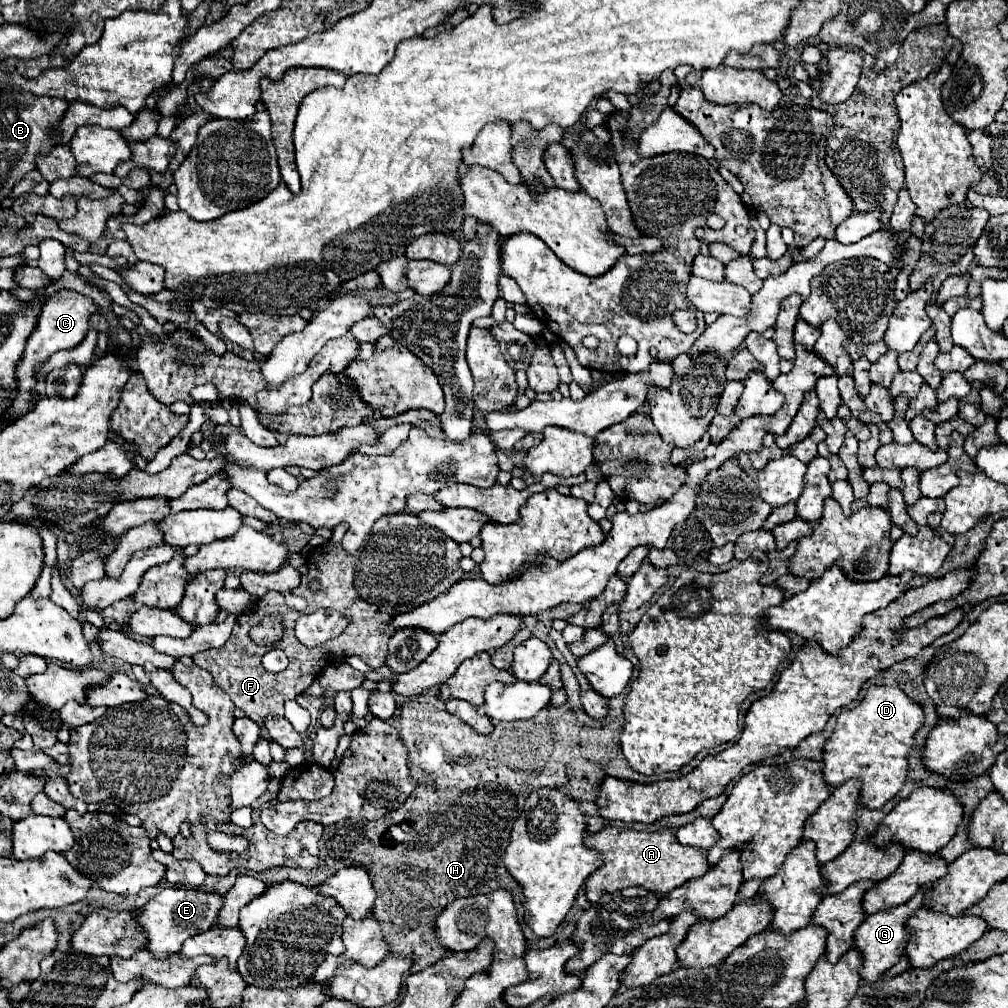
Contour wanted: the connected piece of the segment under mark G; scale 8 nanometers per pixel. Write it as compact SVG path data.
M917 894L913 896L907 904L903 906L897 906L897 908L889 908L889 910L881 910L877 914L871 914L867 916L863 922L861 922L861 928L855 930L855 936L853 936L853 948L857 952L861 952L863 956L863 968L861 968L861 978L865 982L877 982L891 966L895 966L899 962L899 958L903 956L903 950L905 950L905 944L909 940L909 930L905 928L905 920L917 910L921 908L921 900L923 900L923 894Z

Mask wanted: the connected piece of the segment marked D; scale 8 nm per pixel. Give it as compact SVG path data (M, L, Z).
M871 686L867 696L851 710L837 716L837 726L823 750L823 780L837 788L849 778L861 780L859 804L869 810L881 808L891 800L907 776L907 752L913 748L913 736L923 726L923 708L909 700L895 686Z

